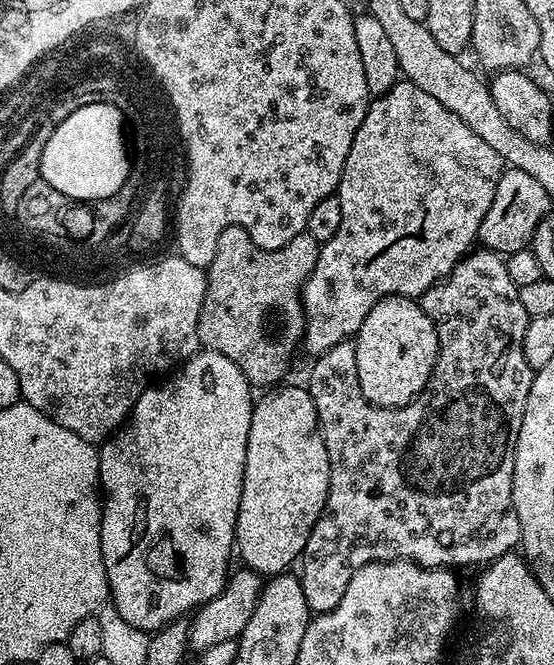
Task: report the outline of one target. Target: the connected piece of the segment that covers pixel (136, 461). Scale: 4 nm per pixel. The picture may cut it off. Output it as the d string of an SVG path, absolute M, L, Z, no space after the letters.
M207 350L195 352L167 378L145 388L136 405L132 407L126 423L99 445L100 486L103 496L100 510L102 558L108 579L111 607L116 608L118 614L122 614L126 622L130 622L130 626L138 626L149 634L154 633L174 620L187 617L201 604L213 600L223 590L224 583L228 581L230 575L228 559L234 556L236 515L242 498L242 482L246 466L246 438L250 434L250 418L254 407L254 395L252 396L251 391L253 392L253 389L248 379L242 374L242 370L238 370L238 366L234 366L234 362L230 362L230 358L222 358L222 354Z

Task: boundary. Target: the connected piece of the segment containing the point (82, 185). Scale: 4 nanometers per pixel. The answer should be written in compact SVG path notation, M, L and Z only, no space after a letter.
M115 103L82 106L57 126L42 150L40 177L72 202L103 202L123 186L130 152L124 149L126 120Z

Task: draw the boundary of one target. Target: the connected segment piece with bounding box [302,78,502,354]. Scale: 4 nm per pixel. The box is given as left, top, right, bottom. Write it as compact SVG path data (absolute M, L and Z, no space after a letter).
M401 78L389 92L375 97L368 105L366 118L362 118L362 126L358 126L358 134L354 134L350 154L346 154L346 166L342 170L338 189L342 206L342 223L338 225L338 234L334 234L334 238L321 244L318 262L304 284L302 293L304 302L303 351L319 354L330 350L330 346L338 346L338 342L355 337L362 322L366 322L366 314L374 310L379 300L385 300L387 296L419 298L426 290L430 290L435 284L445 280L458 261L464 259L473 245L477 243L482 218L486 218L486 210L490 210L490 202L494 202L494 190L498 186L501 171L502 161L498 154L494 154L494 149L486 146L486 142L482 142L482 138L478 138L478 134L474 134L474 130L470 130L470 126L466 126L466 122L462 122L458 114L450 114L450 110L446 110L442 102L437 102L432 95L426 94L426 90L414 86L414 82Z

